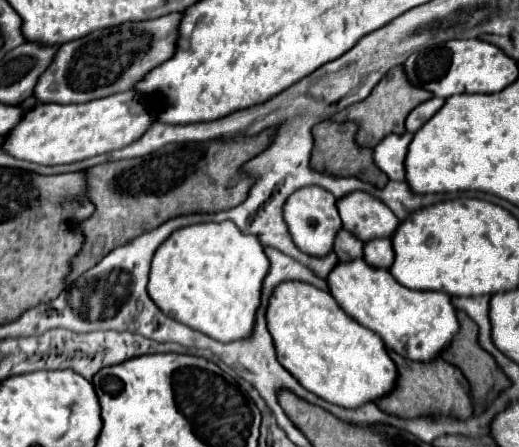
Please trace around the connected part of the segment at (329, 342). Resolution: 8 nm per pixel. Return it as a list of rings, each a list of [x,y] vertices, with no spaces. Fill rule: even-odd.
[[[304,281],[280,283],[268,301],[266,323],[282,367],[318,397],[342,407],[360,407],[394,389],[398,373],[382,339],[344,313],[328,291]]]

